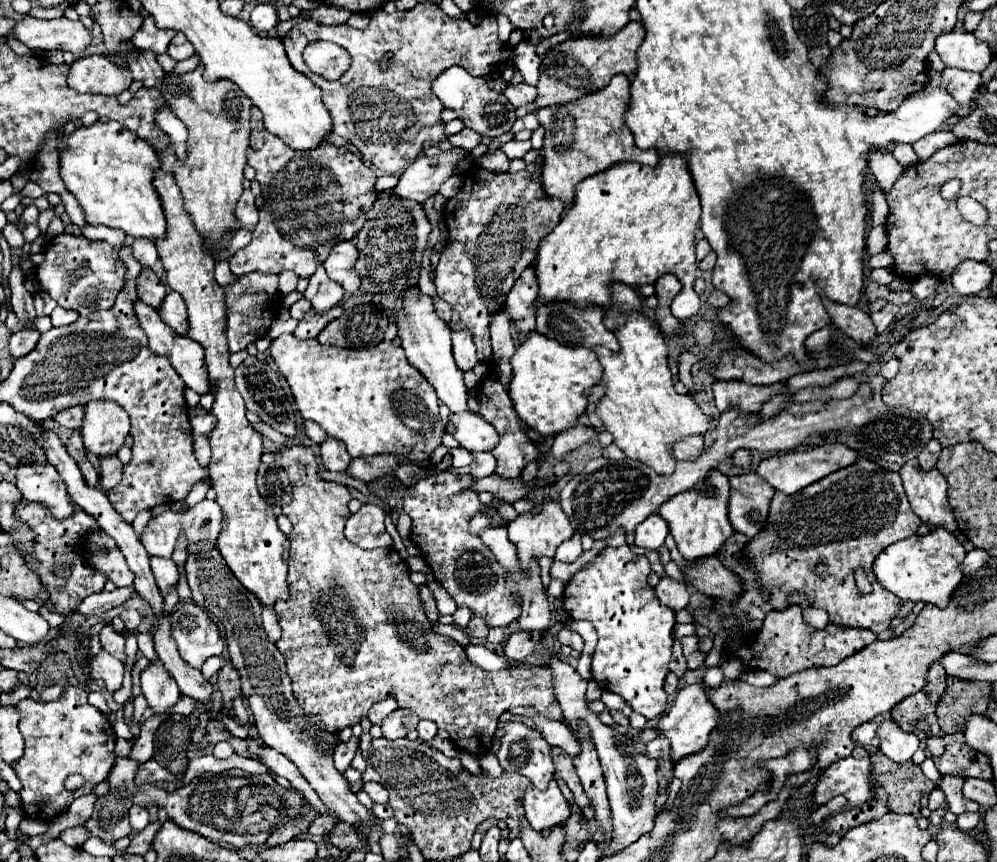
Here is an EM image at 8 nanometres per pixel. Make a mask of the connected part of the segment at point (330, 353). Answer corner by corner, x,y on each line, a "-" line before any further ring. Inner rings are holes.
283,333
271,341
269,355
279,367
281,375
287,379
303,419
315,421
329,437
341,439
351,457
397,453
419,463
419,459
429,459
441,445
445,427
439,419
435,389
415,367
407,363
401,345
381,341
375,349
339,349
321,345
317,339
299,341
293,333

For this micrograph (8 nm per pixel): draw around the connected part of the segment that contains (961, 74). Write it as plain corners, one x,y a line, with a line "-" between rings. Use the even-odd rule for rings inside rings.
947,67
943,71
941,87
945,87
955,99
959,99
959,115
969,115
969,103
973,99
973,93
981,85
981,75
975,71
965,71
957,67

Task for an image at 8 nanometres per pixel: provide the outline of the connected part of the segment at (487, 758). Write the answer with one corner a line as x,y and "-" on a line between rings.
485,753
485,755
481,755
481,757
479,757
479,765
481,765
481,769
483,769
485,773
489,773
489,775
493,775
493,777
503,773
503,769
499,767
497,757
495,757
493,753

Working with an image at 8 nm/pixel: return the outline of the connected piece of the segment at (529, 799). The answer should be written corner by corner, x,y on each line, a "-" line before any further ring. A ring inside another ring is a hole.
551,779
545,791
529,785
523,797
525,817
535,831
551,829
555,825
563,825
571,815
571,805
563,797
555,779

